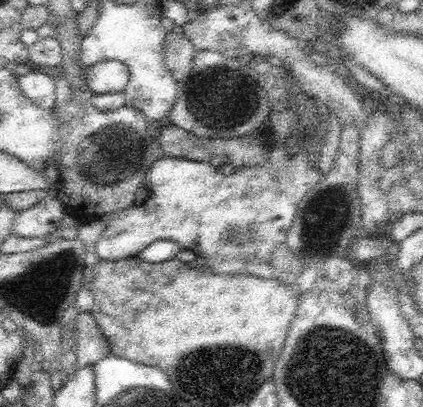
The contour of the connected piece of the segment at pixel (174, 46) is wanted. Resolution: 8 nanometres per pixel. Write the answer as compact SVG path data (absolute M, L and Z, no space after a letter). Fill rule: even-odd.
M172 30L167 32L163 48L166 65L174 79L179 82L188 77L197 50L191 41L184 34Z

